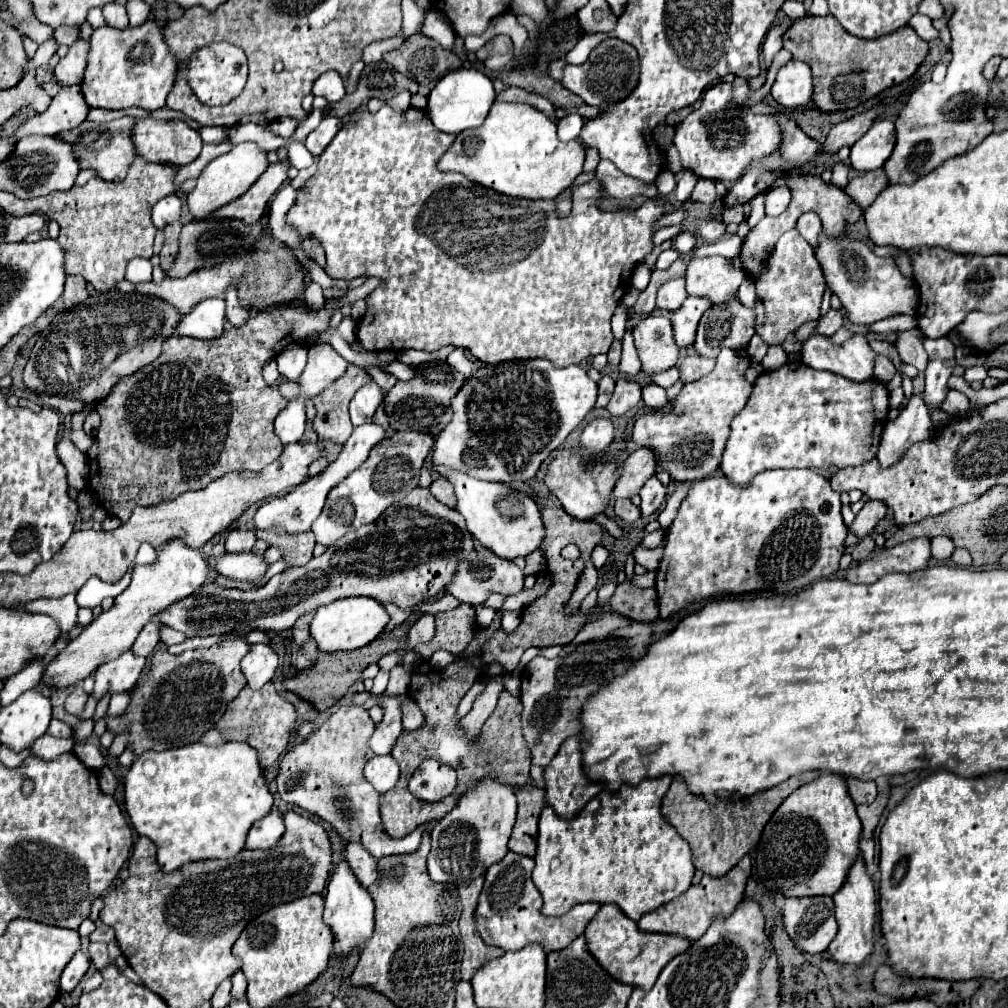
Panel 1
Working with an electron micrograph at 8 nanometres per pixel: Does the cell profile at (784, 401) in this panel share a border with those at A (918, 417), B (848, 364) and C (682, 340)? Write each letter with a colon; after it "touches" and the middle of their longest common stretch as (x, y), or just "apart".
A: touches (880, 439)
B: touches (833, 373)
C: apart

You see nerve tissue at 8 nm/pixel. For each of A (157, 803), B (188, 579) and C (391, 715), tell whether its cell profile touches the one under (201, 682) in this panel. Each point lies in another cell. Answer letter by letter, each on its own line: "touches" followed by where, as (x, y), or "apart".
A: touches (167, 749)
B: apart
C: apart

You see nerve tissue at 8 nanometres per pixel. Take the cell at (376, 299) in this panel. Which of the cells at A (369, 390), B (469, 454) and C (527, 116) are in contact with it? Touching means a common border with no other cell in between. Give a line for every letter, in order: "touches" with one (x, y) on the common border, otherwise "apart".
A: apart
B: touches (530, 359)
C: touches (510, 195)

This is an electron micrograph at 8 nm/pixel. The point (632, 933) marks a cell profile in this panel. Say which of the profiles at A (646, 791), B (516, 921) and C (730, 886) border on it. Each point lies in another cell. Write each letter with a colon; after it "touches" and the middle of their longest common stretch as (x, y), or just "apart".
A: touches (621, 910)
B: touches (591, 919)
C: touches (662, 933)

